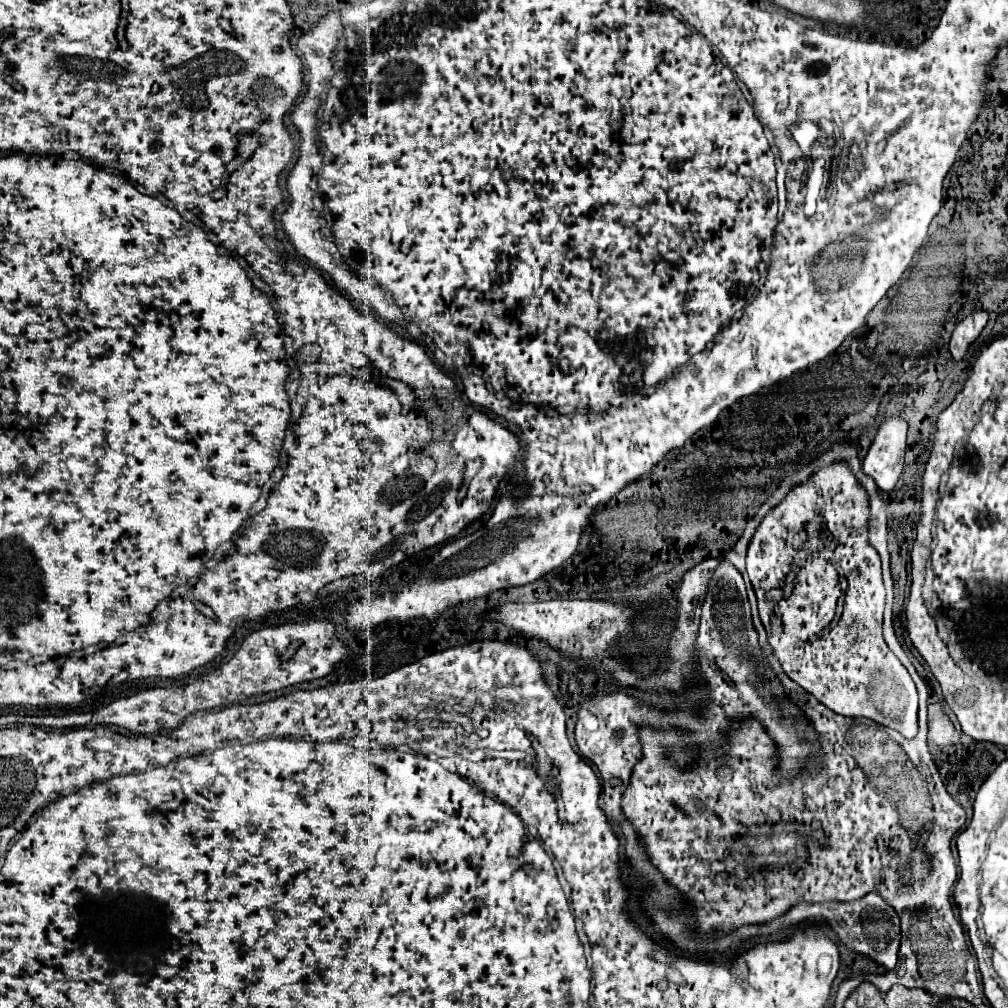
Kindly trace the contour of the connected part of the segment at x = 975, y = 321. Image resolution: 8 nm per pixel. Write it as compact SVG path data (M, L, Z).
M976 310L956 324L952 338L950 338L950 344L948 344L948 350L954 356L954 360L964 358L966 348L980 336L988 318L990 318L990 314L986 310Z

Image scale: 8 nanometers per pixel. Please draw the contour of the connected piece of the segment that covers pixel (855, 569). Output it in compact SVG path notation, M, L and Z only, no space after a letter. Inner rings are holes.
M838 460L838 462L834 462L834 464L830 464L830 466L822 466L822 468L818 468L818 470L816 470L816 472L814 472L814 474L812 474L812 476L810 476L810 478L808 478L807 481L795 486L791 493L786 494L786 498L784 498L784 500L782 500L782 502L780 502L778 506L774 506L774 508L772 508L772 510L770 510L770 512L768 512L768 514L766 514L766 516L762 518L762 522L760 522L760 526L756 528L756 532L754 532L754 536L752 536L752 540L750 540L750 544L748 544L748 550L747 550L747 555L746 555L746 570L750 578L750 581L752 583L752 586L754 588L755 594L756 594L759 616L767 632L768 642L770 642L770 646L772 646L772 650L774 650L774 656L776 656L776 658L780 660L780 664L782 664L782 668L784 668L784 672L786 672L786 676L790 676L790 678L792 678L792 680L794 680L796 684L800 684L800 686L802 686L802 688L804 688L806 692L810 692L810 694L812 694L812 696L814 696L814 698L816 698L818 702L822 702L824 706L828 706L828 708L830 708L830 710L834 710L836 714L842 714L842 716L852 716L852 718L856 718L856 716L862 716L862 718L870 718L870 720L874 720L874 722L878 722L878 724L882 724L882 726L888 726L888 728L894 728L894 730L898 730L898 732L900 732L900 734L902 734L904 738L908 738L908 740L912 740L912 738L914 738L914 736L918 734L918 694L916 694L916 686L914 686L914 682L912 682L912 678L910 678L910 674L906 672L906 668L904 668L904 666L900 664L900 660L898 660L898 658L894 656L894 652L892 652L892 650L890 650L890 648L886 646L886 642L884 642L884 638L882 638L882 612L884 612L884 596L886 596L886 592L884 592L884 582L882 582L882 566L880 566L880 554L878 554L878 552L876 552L876 548L874 548L874 546L870 544L870 540L868 540L868 532L870 532L870 502L868 502L868 494L866 494L866 490L862 488L862 484L860 484L860 482L856 480L856 476L854 476L854 472L850 470L850 466L848 466L848 462L844 462L844 460ZM819 546L820 546L820 556L832 556L832 558L836 560L836 564L840 564L840 568L844 570L844 578L846 578L846 582L848 582L848 588L846 588L846 596L844 596L844 612L840 614L840 620L832 620L832 624L826 624L826 628L822 628L822 630L818 630L818 632L814 630L814 634L808 634L808 636L814 636L812 640L802 640L802 638L800 638L800 640L798 640L798 638L790 638L790 640L788 640L788 638L786 638L786 634L788 634L788 630L786 630L786 624L778 624L778 620L776 620L776 624L774 624L774 620L772 620L772 618L774 618L774 610L782 610L782 604L784 604L784 600L786 600L786 596L783 596L782 598L776 599L774 601L774 600L770 600L770 598L768 598L766 594L768 594L768 592L770 592L773 589L783 588L783 586L786 583L786 574L788 574L788 566L790 566L790 562L792 562L792 558L794 558L794 554L796 554L796 550L800 549L797 553L796 560L800 560L800 563L801 563L803 559L812 558L813 553L816 552L816 550L818 550Z

